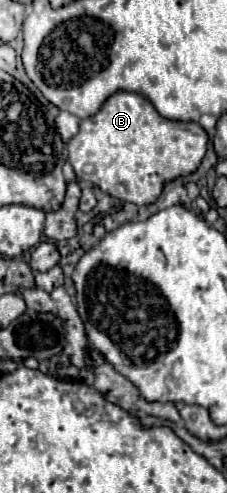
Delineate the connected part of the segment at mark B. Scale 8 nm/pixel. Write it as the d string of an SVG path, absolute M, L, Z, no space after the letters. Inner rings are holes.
M135 92L109 96L95 116L81 122L79 134L67 144L79 180L89 180L103 192L139 206L153 204L167 182L193 174L201 166L207 146L209 136L197 122L167 120L145 96ZM87 164L95 164L93 174L85 174Z

